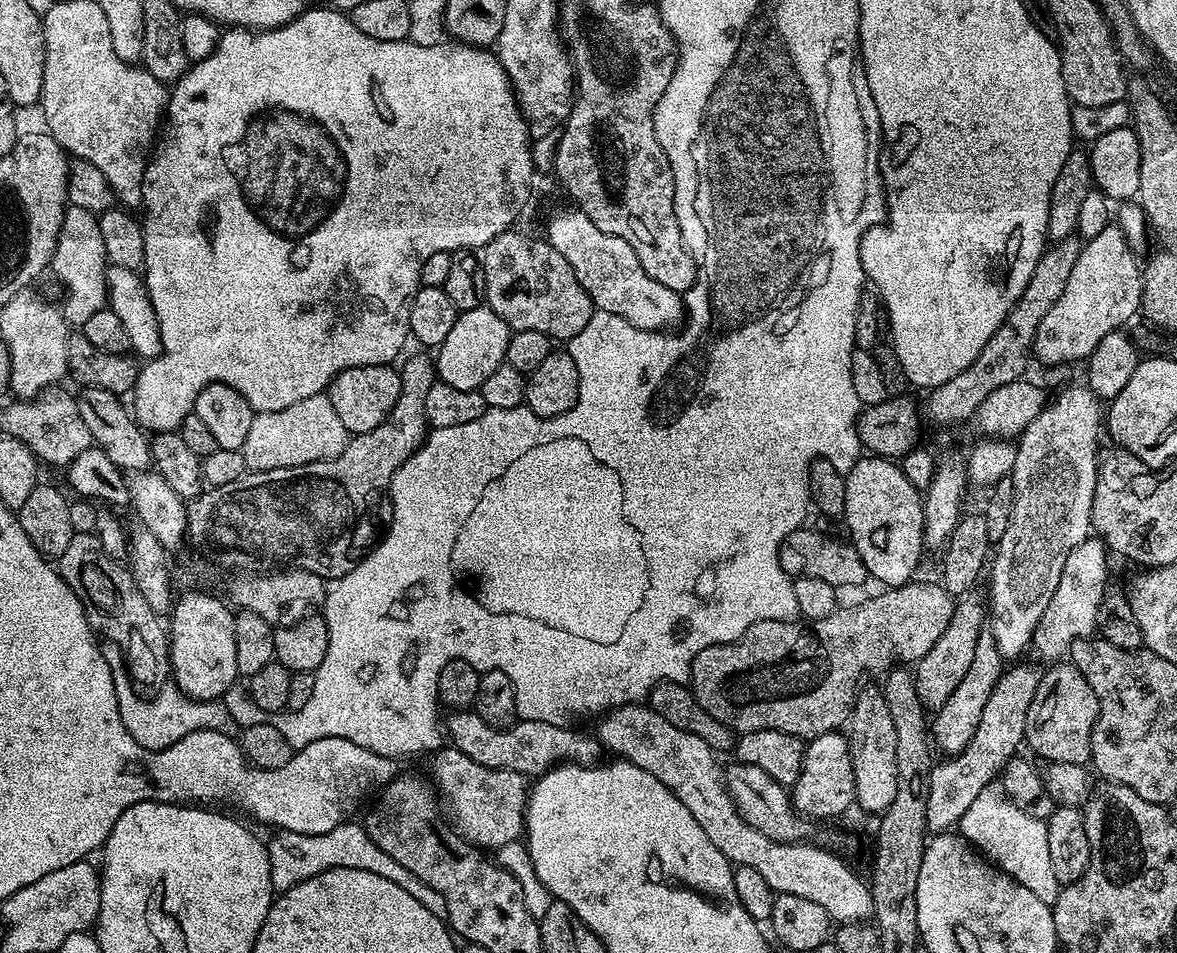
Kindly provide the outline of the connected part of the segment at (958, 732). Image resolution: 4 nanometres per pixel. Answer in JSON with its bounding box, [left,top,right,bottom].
[930,630,1006,754]

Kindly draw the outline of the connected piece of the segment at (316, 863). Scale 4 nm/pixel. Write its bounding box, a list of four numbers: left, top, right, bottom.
[267,822,447,918]

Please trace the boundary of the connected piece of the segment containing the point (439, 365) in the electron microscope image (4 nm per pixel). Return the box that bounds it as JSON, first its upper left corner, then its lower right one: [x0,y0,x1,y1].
[434,305,511,390]

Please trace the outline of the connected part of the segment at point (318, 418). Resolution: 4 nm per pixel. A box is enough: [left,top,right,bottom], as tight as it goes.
[242,394,350,472]

